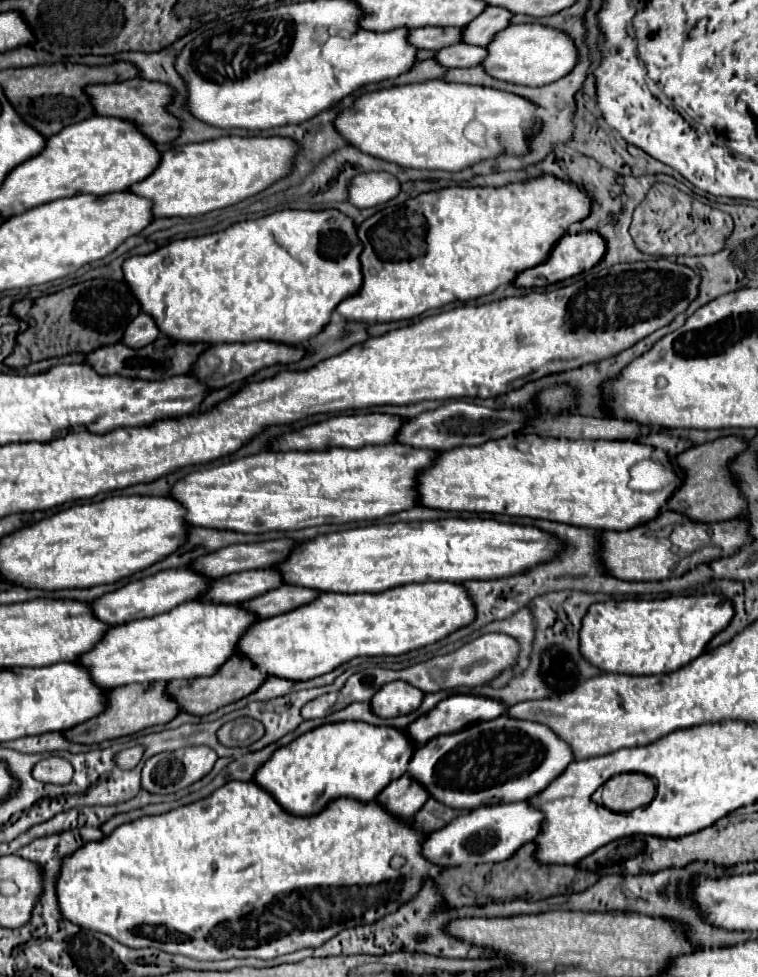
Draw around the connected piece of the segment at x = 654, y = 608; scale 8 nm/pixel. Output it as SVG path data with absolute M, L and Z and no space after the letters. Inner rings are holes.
M717 594L703 596L677 596L665 600L607 600L591 604L581 630L579 630L579 652L595 668L603 672L617 672L629 676L655 676L671 674L681 666L693 662L707 646L707 642L719 634L733 618L733 604Z

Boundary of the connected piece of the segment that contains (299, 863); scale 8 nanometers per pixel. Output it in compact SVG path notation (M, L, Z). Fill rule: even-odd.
M227 782L219 790L215 790L211 796L197 800L187 806L179 806L175 810L169 810L159 816L143 816L131 824L123 824L113 834L99 842L87 842L73 854L65 856L61 860L61 872L55 882L59 908L65 920L85 928L95 930L101 934L111 936L113 940L129 946L129 948L159 948L169 954L181 954L193 960L227 960L227 958L261 958L271 960L301 948L317 948L337 936L347 926L359 926L365 922L375 922L377 918L383 918L385 914L391 914L401 906L401 902L407 902L413 898L423 882L425 876L439 876L441 868L429 864L421 856L421 842L423 836L409 828L407 822L401 822L387 814L375 800L369 804L361 804L351 798L337 798L333 800L327 810L309 816L309 818L297 818L287 814L277 802L257 784L253 782Z

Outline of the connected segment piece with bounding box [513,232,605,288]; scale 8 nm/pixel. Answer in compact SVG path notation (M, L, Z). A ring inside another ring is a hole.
M579 232L579 234L565 234L551 250L549 258L545 262L541 262L539 266L535 268L529 268L525 272L521 272L513 286L517 288L541 288L541 286L547 286L547 284L555 284L555 282L561 282L565 278L571 278L575 274L581 274L583 270L589 270L593 268L599 260L601 260L601 254L605 252L605 242L599 234L593 234L593 232Z

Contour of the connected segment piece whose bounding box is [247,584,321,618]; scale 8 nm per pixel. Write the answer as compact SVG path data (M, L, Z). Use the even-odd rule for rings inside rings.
M279 586L277 590L269 590L269 594L263 594L259 598L247 600L253 602L253 606L257 606L257 610L261 610L261 614L265 614L265 618L295 610L303 604L309 604L313 600L317 600L321 596L319 590L315 588L305 588L305 586Z

